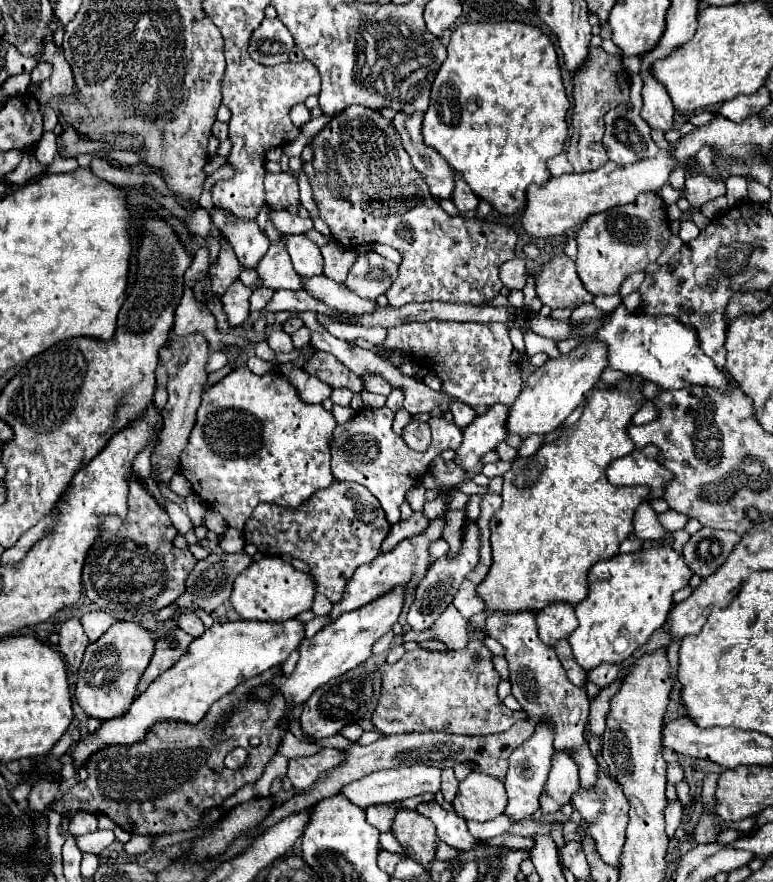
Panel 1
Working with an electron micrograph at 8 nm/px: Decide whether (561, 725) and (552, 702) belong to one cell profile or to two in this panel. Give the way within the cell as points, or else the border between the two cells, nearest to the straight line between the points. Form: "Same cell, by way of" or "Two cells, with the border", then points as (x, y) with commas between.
Same cell, by way of (557, 714)

